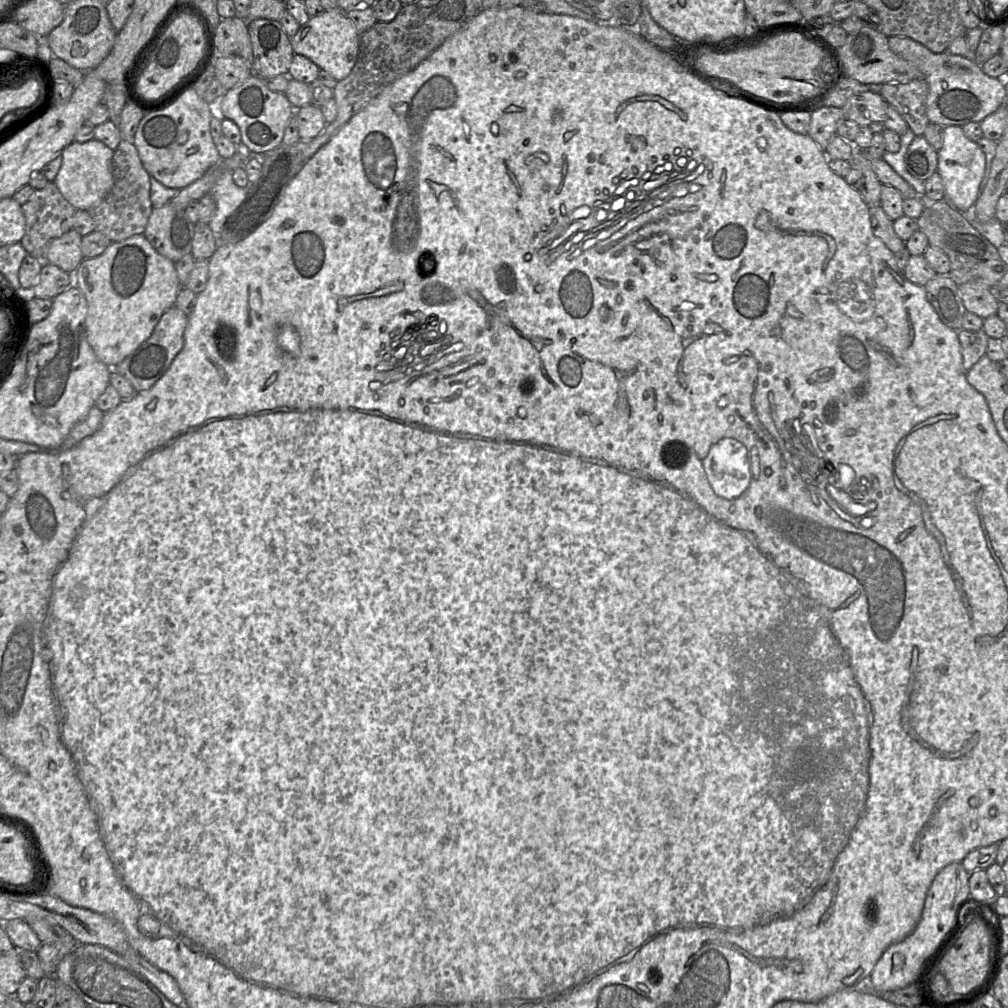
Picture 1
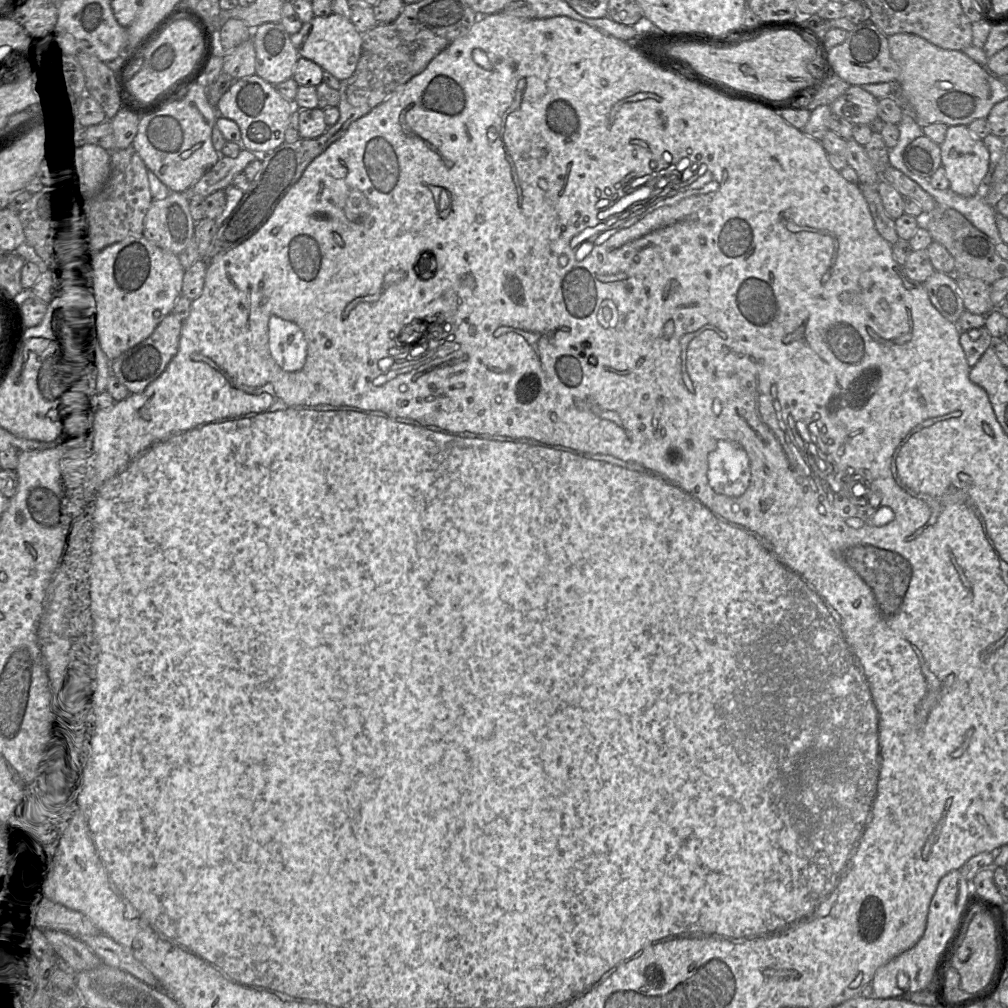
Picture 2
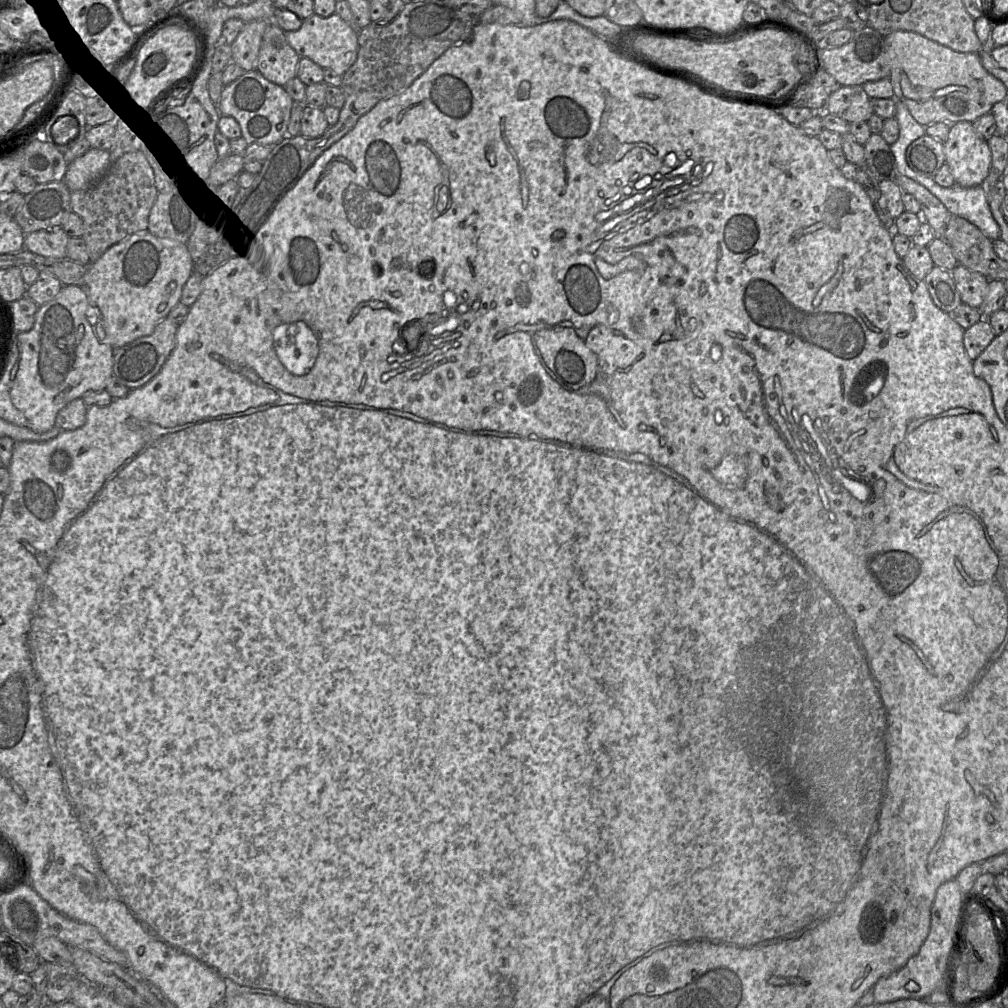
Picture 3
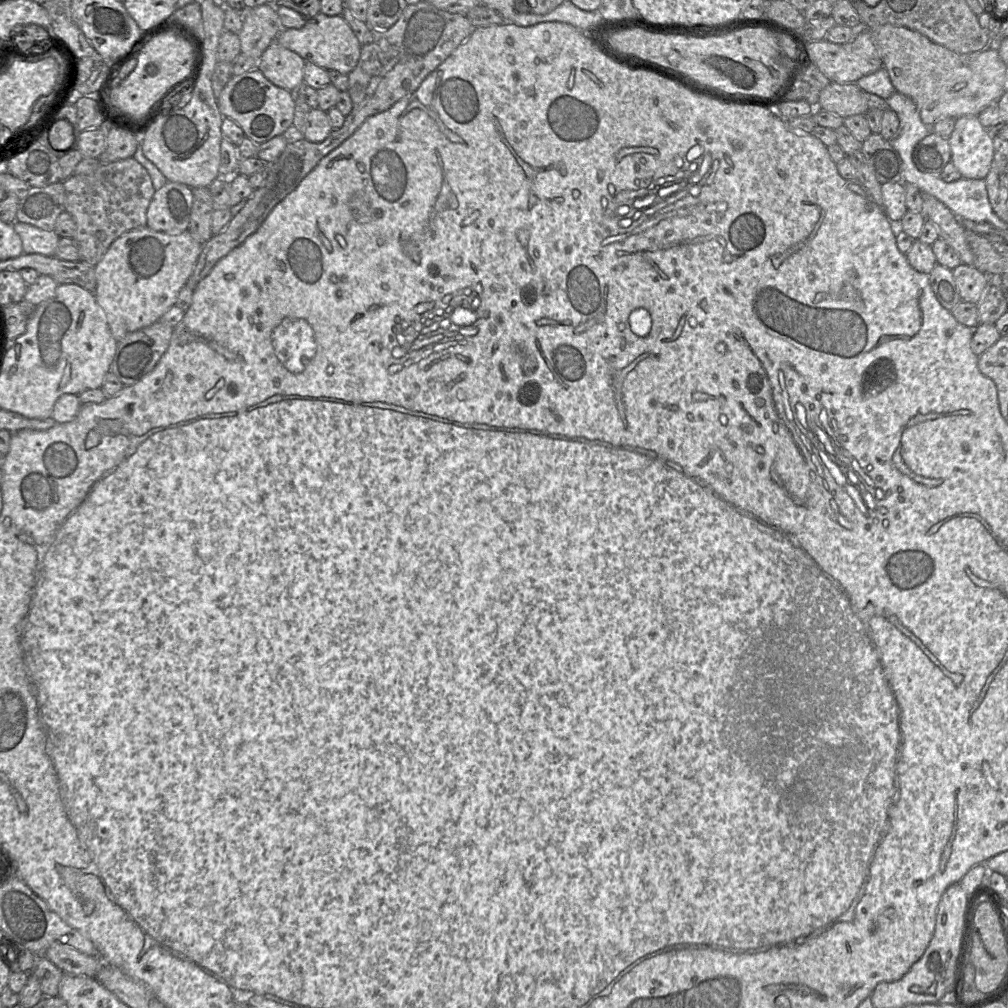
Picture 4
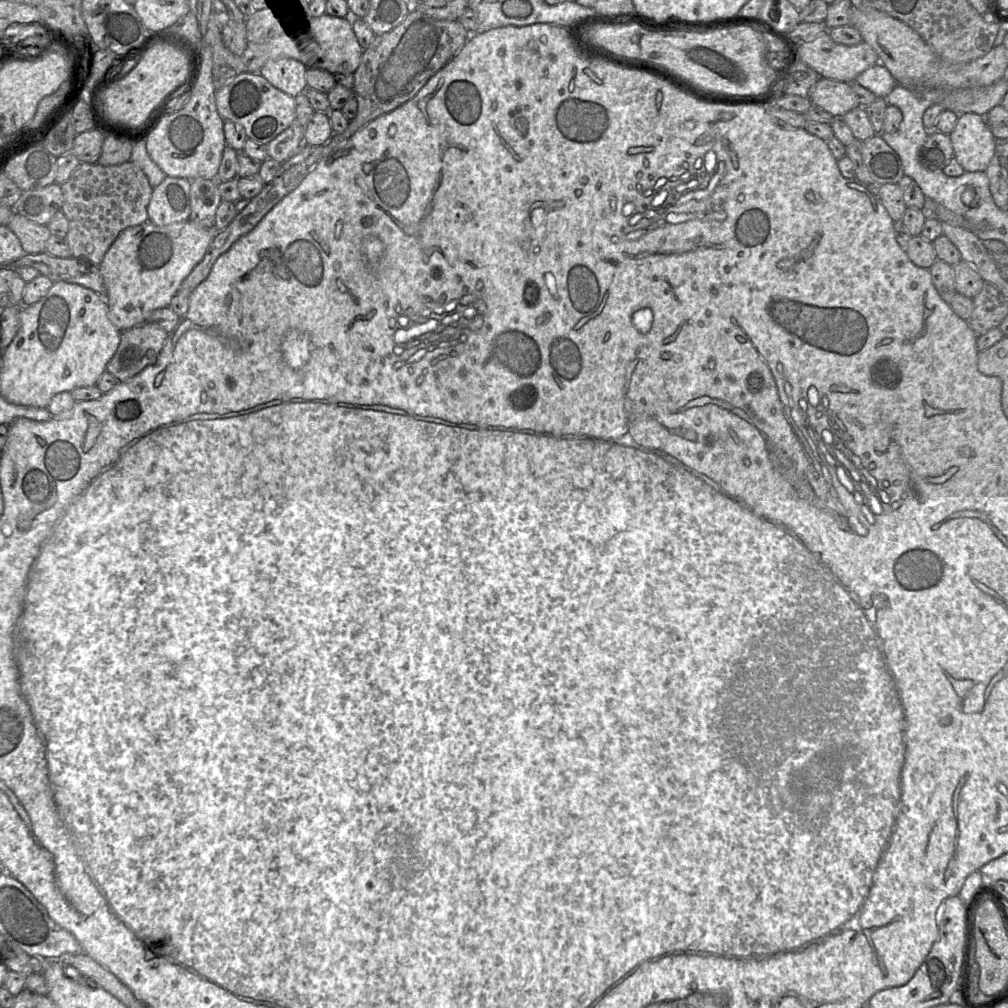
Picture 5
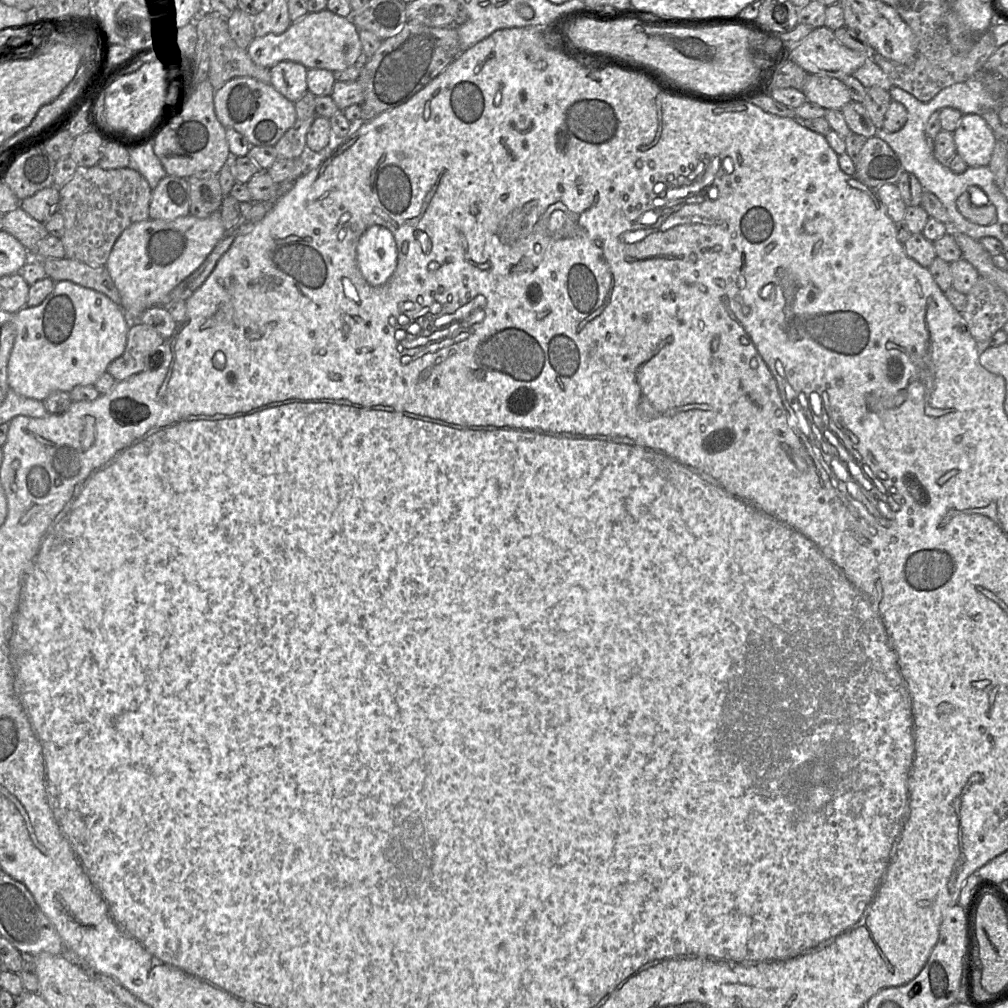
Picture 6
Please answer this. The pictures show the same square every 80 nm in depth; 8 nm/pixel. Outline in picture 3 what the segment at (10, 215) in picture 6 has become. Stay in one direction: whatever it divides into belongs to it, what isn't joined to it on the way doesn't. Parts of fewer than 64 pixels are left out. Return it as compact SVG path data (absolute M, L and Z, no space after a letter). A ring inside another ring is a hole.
M50 228L26 233L24 249L48 258L67 258L69 236L60 228Z

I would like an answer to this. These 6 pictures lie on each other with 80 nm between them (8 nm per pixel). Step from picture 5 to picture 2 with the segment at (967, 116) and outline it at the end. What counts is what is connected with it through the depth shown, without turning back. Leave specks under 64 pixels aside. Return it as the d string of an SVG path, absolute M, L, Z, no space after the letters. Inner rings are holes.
M965 125L948 126L940 150L941 166L945 169L950 190L963 197L972 197L984 190L990 155L983 140L975 138Z

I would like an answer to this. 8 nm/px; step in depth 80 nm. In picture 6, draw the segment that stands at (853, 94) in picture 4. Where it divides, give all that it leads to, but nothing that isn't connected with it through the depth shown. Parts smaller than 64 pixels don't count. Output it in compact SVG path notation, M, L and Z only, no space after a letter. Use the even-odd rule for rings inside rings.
M809 74L802 92L807 101L825 109L841 110L852 100L847 87L841 80L826 75Z

